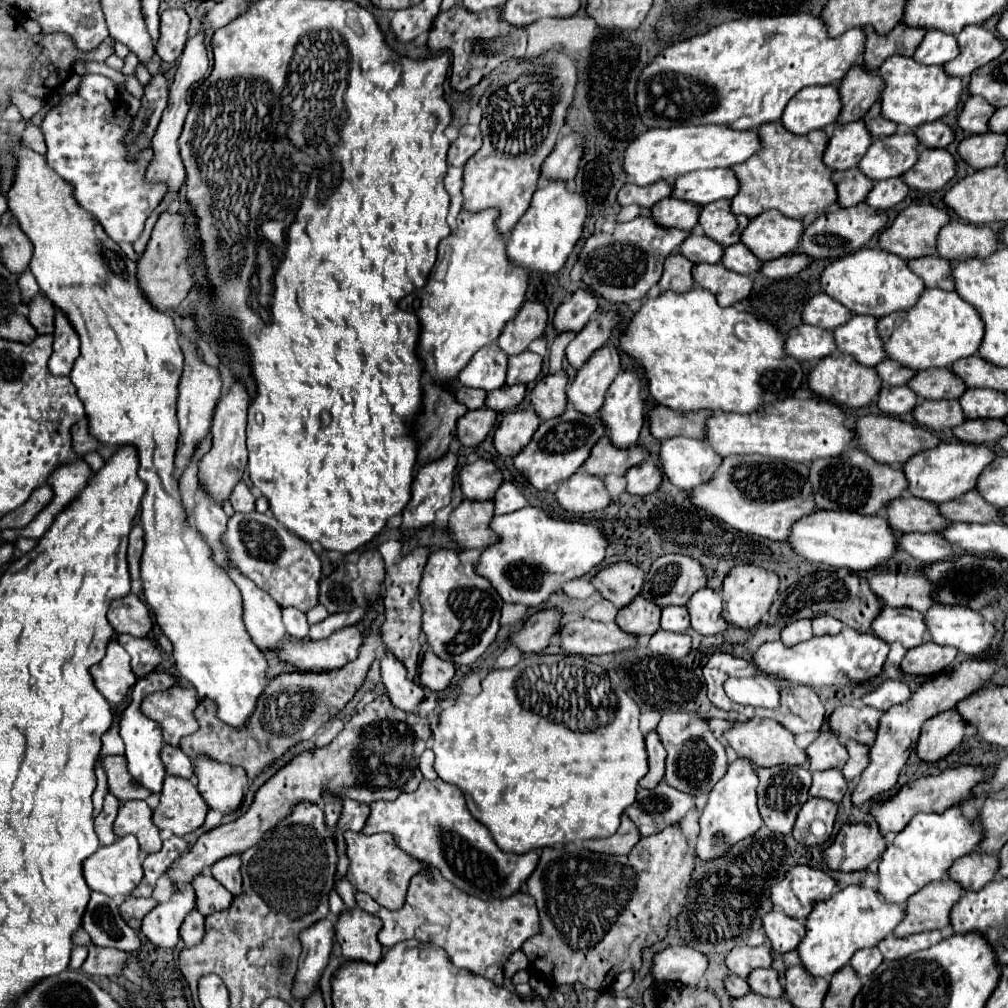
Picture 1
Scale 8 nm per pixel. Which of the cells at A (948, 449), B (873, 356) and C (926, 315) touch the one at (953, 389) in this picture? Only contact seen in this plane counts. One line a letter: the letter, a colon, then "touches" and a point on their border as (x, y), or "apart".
A: apart
B: apart
C: touches (932, 367)

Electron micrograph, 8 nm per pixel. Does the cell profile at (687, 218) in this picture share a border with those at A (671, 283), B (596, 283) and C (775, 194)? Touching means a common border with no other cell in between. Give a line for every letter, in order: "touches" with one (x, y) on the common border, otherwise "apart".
A: apart
B: touches (667, 228)
C: apart

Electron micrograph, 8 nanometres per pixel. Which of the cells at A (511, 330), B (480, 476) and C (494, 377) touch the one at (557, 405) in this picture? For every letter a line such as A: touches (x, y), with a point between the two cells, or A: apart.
A: apart
B: apart
C: apart

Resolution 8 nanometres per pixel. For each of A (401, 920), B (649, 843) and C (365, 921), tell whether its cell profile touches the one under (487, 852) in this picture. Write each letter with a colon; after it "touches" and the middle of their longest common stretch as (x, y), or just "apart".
A: touches (466, 892)
B: touches (535, 867)
C: apart

